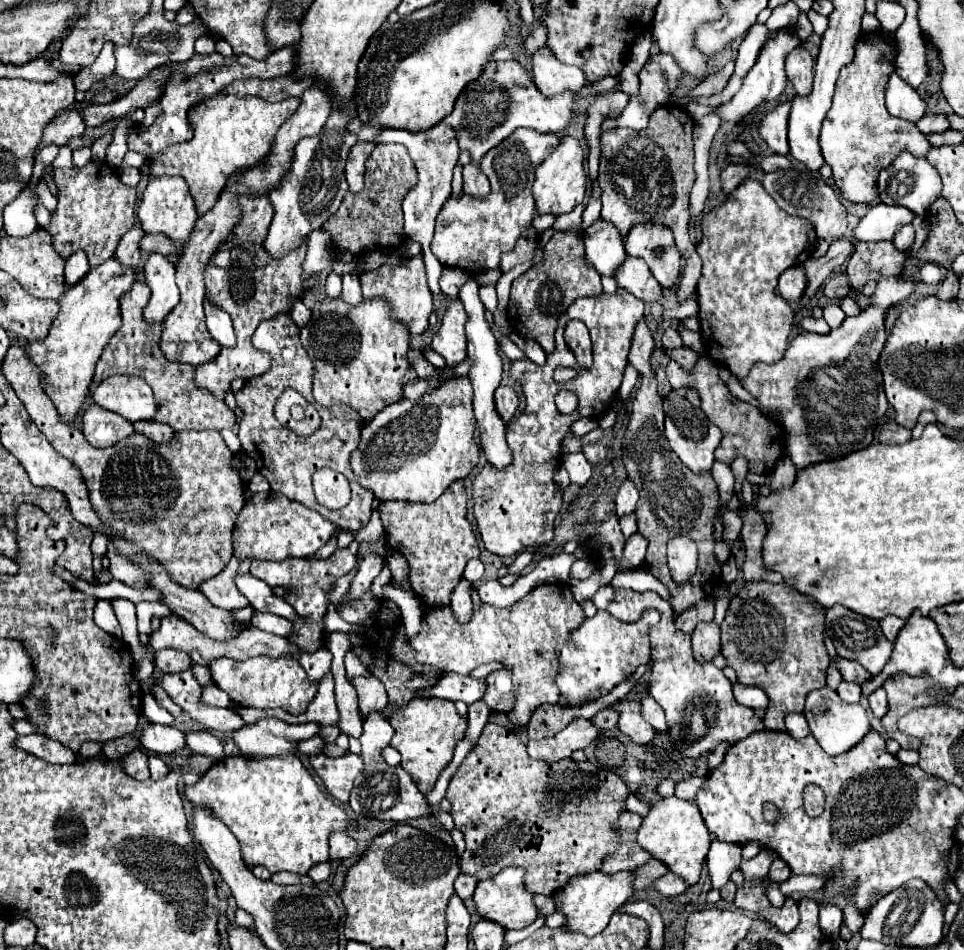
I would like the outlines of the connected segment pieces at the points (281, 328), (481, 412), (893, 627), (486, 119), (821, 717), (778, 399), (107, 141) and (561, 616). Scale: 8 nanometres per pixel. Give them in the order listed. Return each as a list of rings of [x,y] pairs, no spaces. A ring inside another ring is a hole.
[[[280,313],[268,321],[262,321],[252,337],[252,343],[256,349],[264,349],[272,355],[272,369],[260,377],[252,377],[252,379],[244,381],[244,387],[234,393],[238,407],[244,411],[244,417],[240,419],[240,425],[238,425],[240,427],[238,437],[240,437],[242,449],[248,453],[248,457],[252,457],[256,461],[258,471],[268,479],[272,491],[284,493],[286,497],[304,503],[308,509],[314,509],[322,517],[334,521],[340,529],[364,527],[370,521],[374,497],[366,489],[360,489],[360,485],[352,473],[350,461],[348,461],[350,453],[360,443],[360,431],[364,427],[364,419],[358,417],[358,413],[352,411],[350,405],[334,405],[330,409],[330,407],[322,407],[320,403],[314,401],[314,397],[312,397],[314,367],[312,367],[312,361],[308,359],[304,347],[300,345],[300,327],[290,319],[288,313]],[[288,387],[298,391],[300,395],[304,395],[306,401],[310,401],[322,417],[320,429],[316,433],[312,433],[310,437],[300,437],[300,435],[288,431],[274,417],[276,399]],[[322,467],[332,467],[332,469],[340,471],[342,475],[346,475],[346,479],[350,481],[352,499],[346,507],[332,511],[332,509],[326,509],[320,503],[316,503],[316,497],[312,491],[312,473]]]
[[[474,279],[466,281],[460,289],[460,301],[464,303],[464,309],[468,313],[468,321],[466,321],[466,337],[468,337],[468,361],[470,361],[470,371],[468,377],[472,381],[472,389],[474,389],[474,417],[478,421],[480,427],[480,441],[482,441],[482,449],[486,453],[488,463],[492,463],[494,467],[502,469],[512,461],[510,449],[506,445],[504,433],[506,433],[506,423],[500,421],[500,413],[496,413],[496,403],[494,403],[494,391],[502,379],[502,359],[498,355],[498,343],[490,331],[490,323],[486,321],[486,307],[478,297],[478,283]]]
[[[888,615],[888,617],[882,619],[880,625],[882,625],[884,635],[886,635],[890,641],[894,641],[896,635],[898,635],[898,631],[904,627],[904,621],[902,621],[900,617],[896,617],[896,615]]]
[[[490,61],[484,67],[484,83],[474,83],[460,93],[454,111],[442,119],[444,125],[456,129],[460,151],[468,151],[472,163],[478,165],[480,159],[518,127],[532,127],[542,133],[558,133],[572,119],[578,103],[582,101],[580,91],[564,91],[556,97],[544,97],[536,83],[532,81],[530,69],[518,61]]]
[[[830,687],[812,691],[806,695],[806,707],[804,707],[804,717],[810,725],[812,735],[816,737],[816,741],[820,743],[820,747],[828,753],[828,755],[842,755],[848,749],[852,749],[854,745],[858,745],[864,735],[868,735],[868,731],[872,731],[870,719],[866,715],[866,709],[858,703],[850,705],[840,701],[838,693]]]
[[[888,277],[878,279],[876,293],[872,297],[872,305],[866,307],[856,317],[846,317],[844,323],[838,329],[832,329],[828,335],[820,335],[802,331],[786,349],[784,357],[772,365],[758,363],[752,365],[750,373],[746,377],[740,377],[740,383],[746,391],[752,393],[754,399],[758,399],[760,407],[768,413],[778,413],[782,417],[782,425],[786,421],[786,445],[790,459],[794,467],[806,469],[808,465],[822,463],[822,461],[834,461],[842,459],[858,449],[864,449],[872,445],[874,429],[880,421],[880,417],[888,409],[888,401],[882,387],[882,377],[876,377],[878,371],[874,371],[874,365],[878,361],[878,355],[886,341],[884,331],[884,317],[892,303],[898,303],[906,299],[914,291],[912,279],[906,277]]]
[[[110,131],[95,141],[94,145],[91,147],[92,160],[100,160],[102,162],[105,162],[106,150],[112,143],[113,136],[113,132]]]
[[[548,583],[532,589],[524,599],[520,599],[516,605],[508,609],[496,609],[494,605],[480,605],[478,609],[474,609],[468,623],[458,623],[450,609],[434,609],[428,615],[422,615],[422,629],[414,639],[410,639],[410,645],[416,651],[418,663],[434,665],[440,671],[456,671],[456,673],[468,675],[472,669],[476,669],[482,663],[490,663],[490,661],[504,663],[504,667],[510,669],[512,679],[520,685],[516,705],[508,713],[510,721],[514,725],[526,725],[536,707],[544,703],[558,703],[560,693],[554,683],[554,677],[558,671],[558,657],[554,653],[554,647],[558,641],[564,641],[568,633],[576,629],[584,619],[586,615],[582,607],[576,603],[570,587],[566,583]]]

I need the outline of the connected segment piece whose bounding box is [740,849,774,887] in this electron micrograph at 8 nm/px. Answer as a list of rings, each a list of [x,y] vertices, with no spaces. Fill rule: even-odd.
[[[762,849],[754,859],[742,863],[740,869],[744,873],[744,885],[746,887],[752,887],[754,885],[754,879],[762,879],[764,875],[768,875],[768,869],[770,869],[772,859],[774,859],[774,853],[768,851],[768,849]]]

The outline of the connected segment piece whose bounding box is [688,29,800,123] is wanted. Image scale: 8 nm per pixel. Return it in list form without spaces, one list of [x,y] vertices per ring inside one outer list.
[[[786,29],[786,31],[782,31],[778,37],[776,37],[776,41],[768,41],[766,45],[764,45],[764,49],[760,51],[760,57],[758,57],[758,61],[756,61],[756,65],[748,71],[748,75],[744,77],[744,81],[742,81],[742,87],[740,87],[740,91],[732,97],[732,101],[730,103],[724,103],[724,105],[718,105],[718,107],[706,107],[706,105],[700,105],[700,103],[692,102],[688,105],[688,113],[695,121],[698,121],[708,113],[716,113],[722,121],[734,121],[734,123],[738,123],[738,121],[742,121],[748,113],[752,113],[758,105],[762,105],[764,101],[768,101],[768,99],[774,99],[774,101],[778,101],[780,99],[780,95],[784,93],[784,89],[786,89],[786,71],[784,71],[784,59],[786,59],[786,53],[790,53],[796,45],[800,43],[800,39],[798,39],[798,35],[796,35],[796,31],[794,29]]]

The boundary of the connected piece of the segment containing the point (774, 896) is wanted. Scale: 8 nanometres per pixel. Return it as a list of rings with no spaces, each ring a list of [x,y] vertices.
[[[766,877],[764,881],[770,885],[770,887],[768,887],[768,891],[766,891],[766,897],[768,897],[768,901],[770,901],[774,907],[780,907],[780,905],[784,905],[784,899],[786,899],[786,897],[784,897],[784,895],[778,891],[778,885],[776,885],[776,883],[772,883],[768,877]]]

